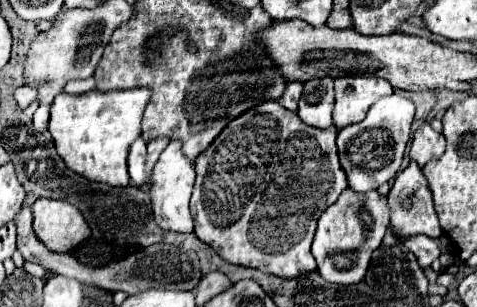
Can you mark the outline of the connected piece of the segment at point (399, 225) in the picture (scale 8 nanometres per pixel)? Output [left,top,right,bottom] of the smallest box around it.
[387,161,443,239]

